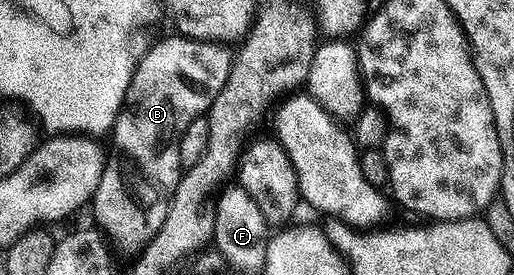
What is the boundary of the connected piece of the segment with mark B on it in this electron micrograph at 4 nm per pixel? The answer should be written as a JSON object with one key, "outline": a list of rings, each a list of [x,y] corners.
{"outline":[[[179,34],[171,35],[157,44],[155,41],[149,47],[130,78],[124,104],[120,107],[110,133],[112,152],[110,148],[98,190],[90,201],[90,209],[96,215],[100,232],[111,241],[116,240],[124,247],[135,250],[149,244],[158,234],[162,222],[166,222],[166,210],[182,175],[180,133],[186,130],[186,126],[190,126],[190,122],[194,122],[194,118],[204,116],[214,98],[218,98],[218,90],[226,86],[234,55],[233,49],[224,42],[191,40]]]}

